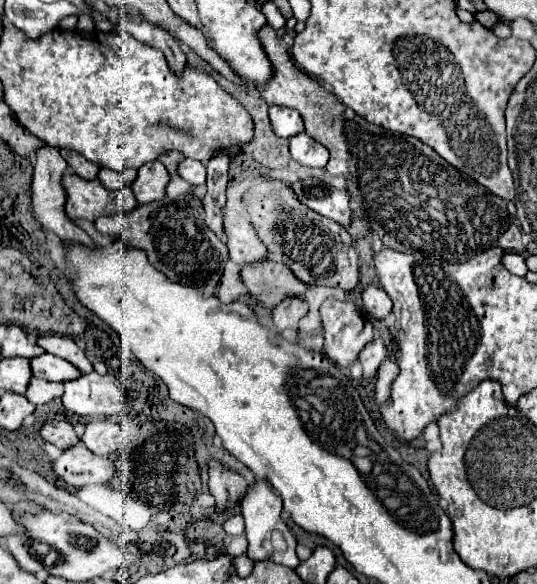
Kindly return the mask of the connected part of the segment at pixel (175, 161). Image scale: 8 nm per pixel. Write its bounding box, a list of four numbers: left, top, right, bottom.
[158,151,184,179]

